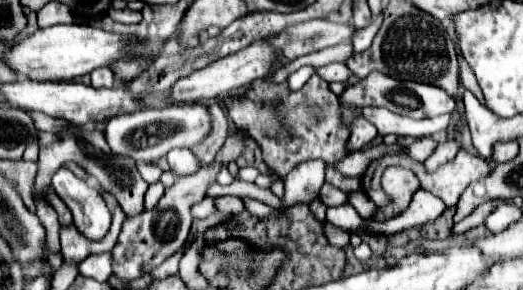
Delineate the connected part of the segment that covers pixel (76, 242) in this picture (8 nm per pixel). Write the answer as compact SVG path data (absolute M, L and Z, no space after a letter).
M117 206L113 211L112 223L109 232L104 239L100 241L92 241L88 237L84 237L74 223L66 225L66 227L60 227L60 243L62 243L62 255L64 255L64 261L82 261L86 259L88 255L92 253L104 253L104 251L110 251L116 244L118 239L118 233L120 233L120 227L124 223L126 215L120 206Z

